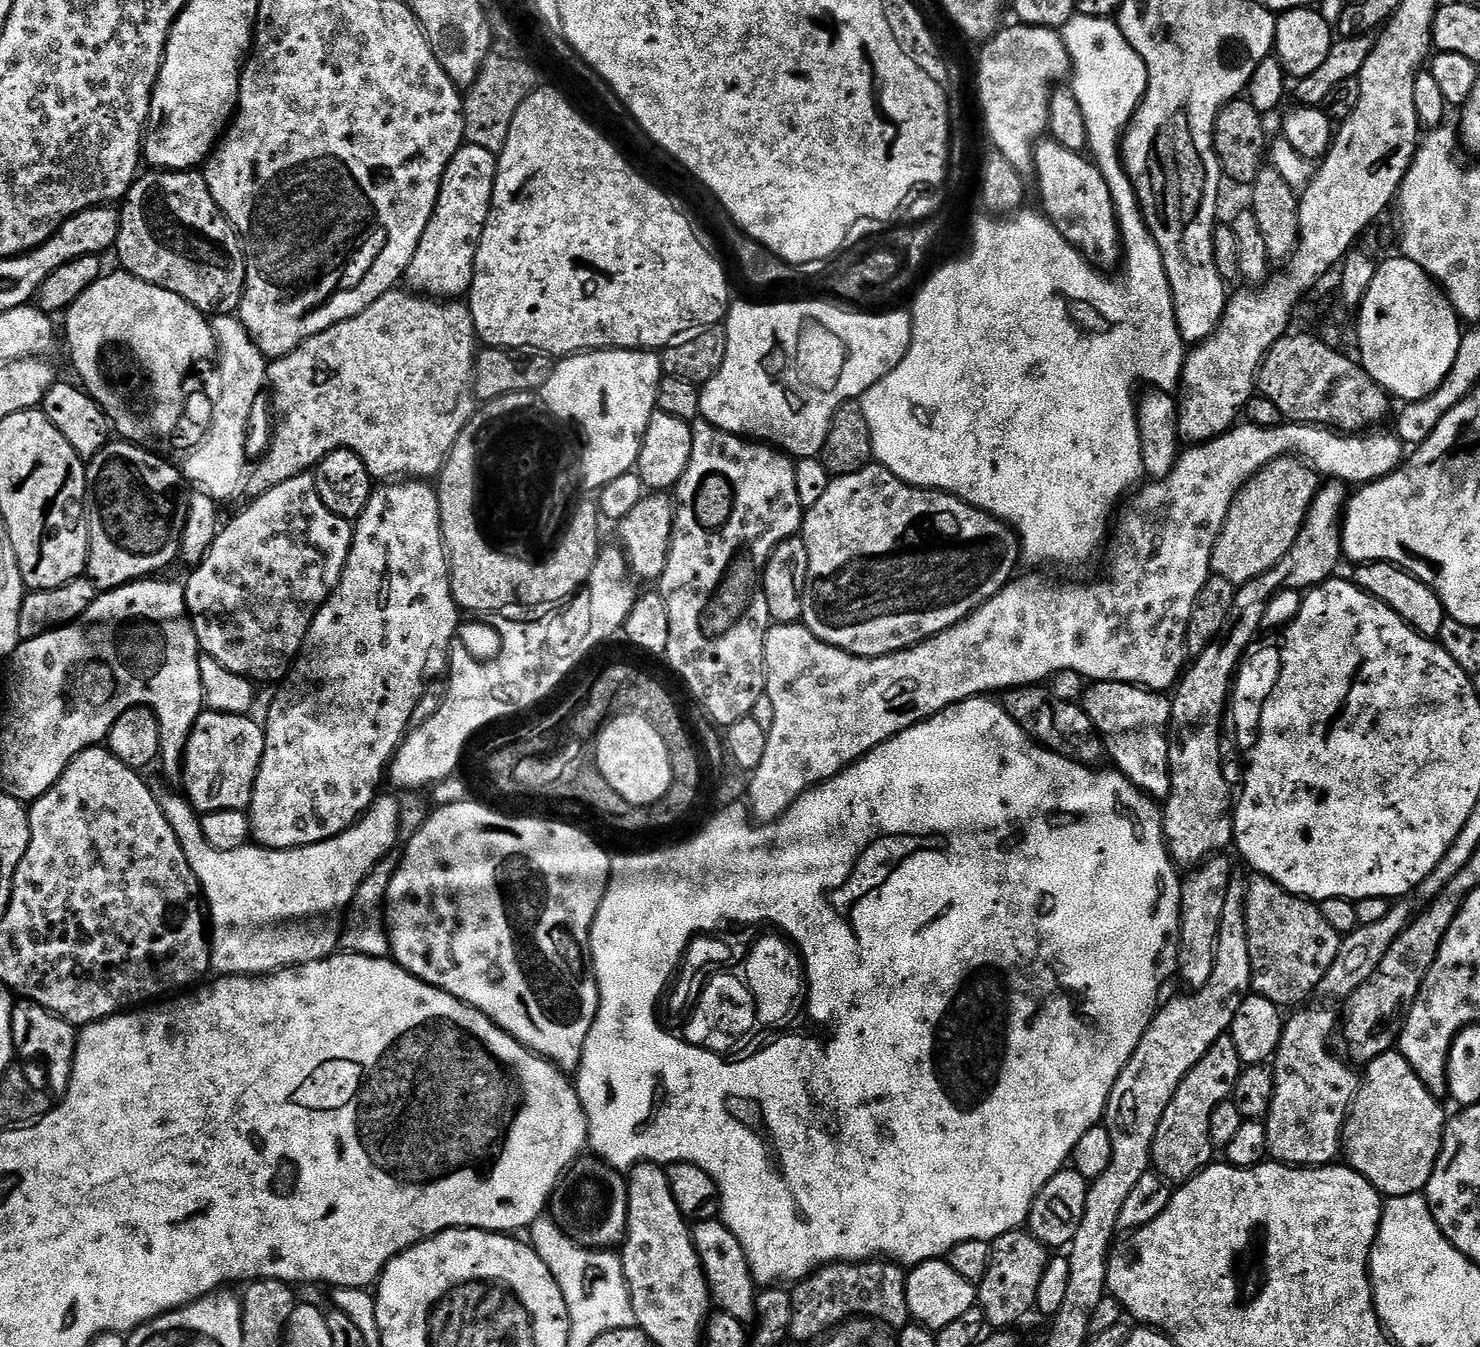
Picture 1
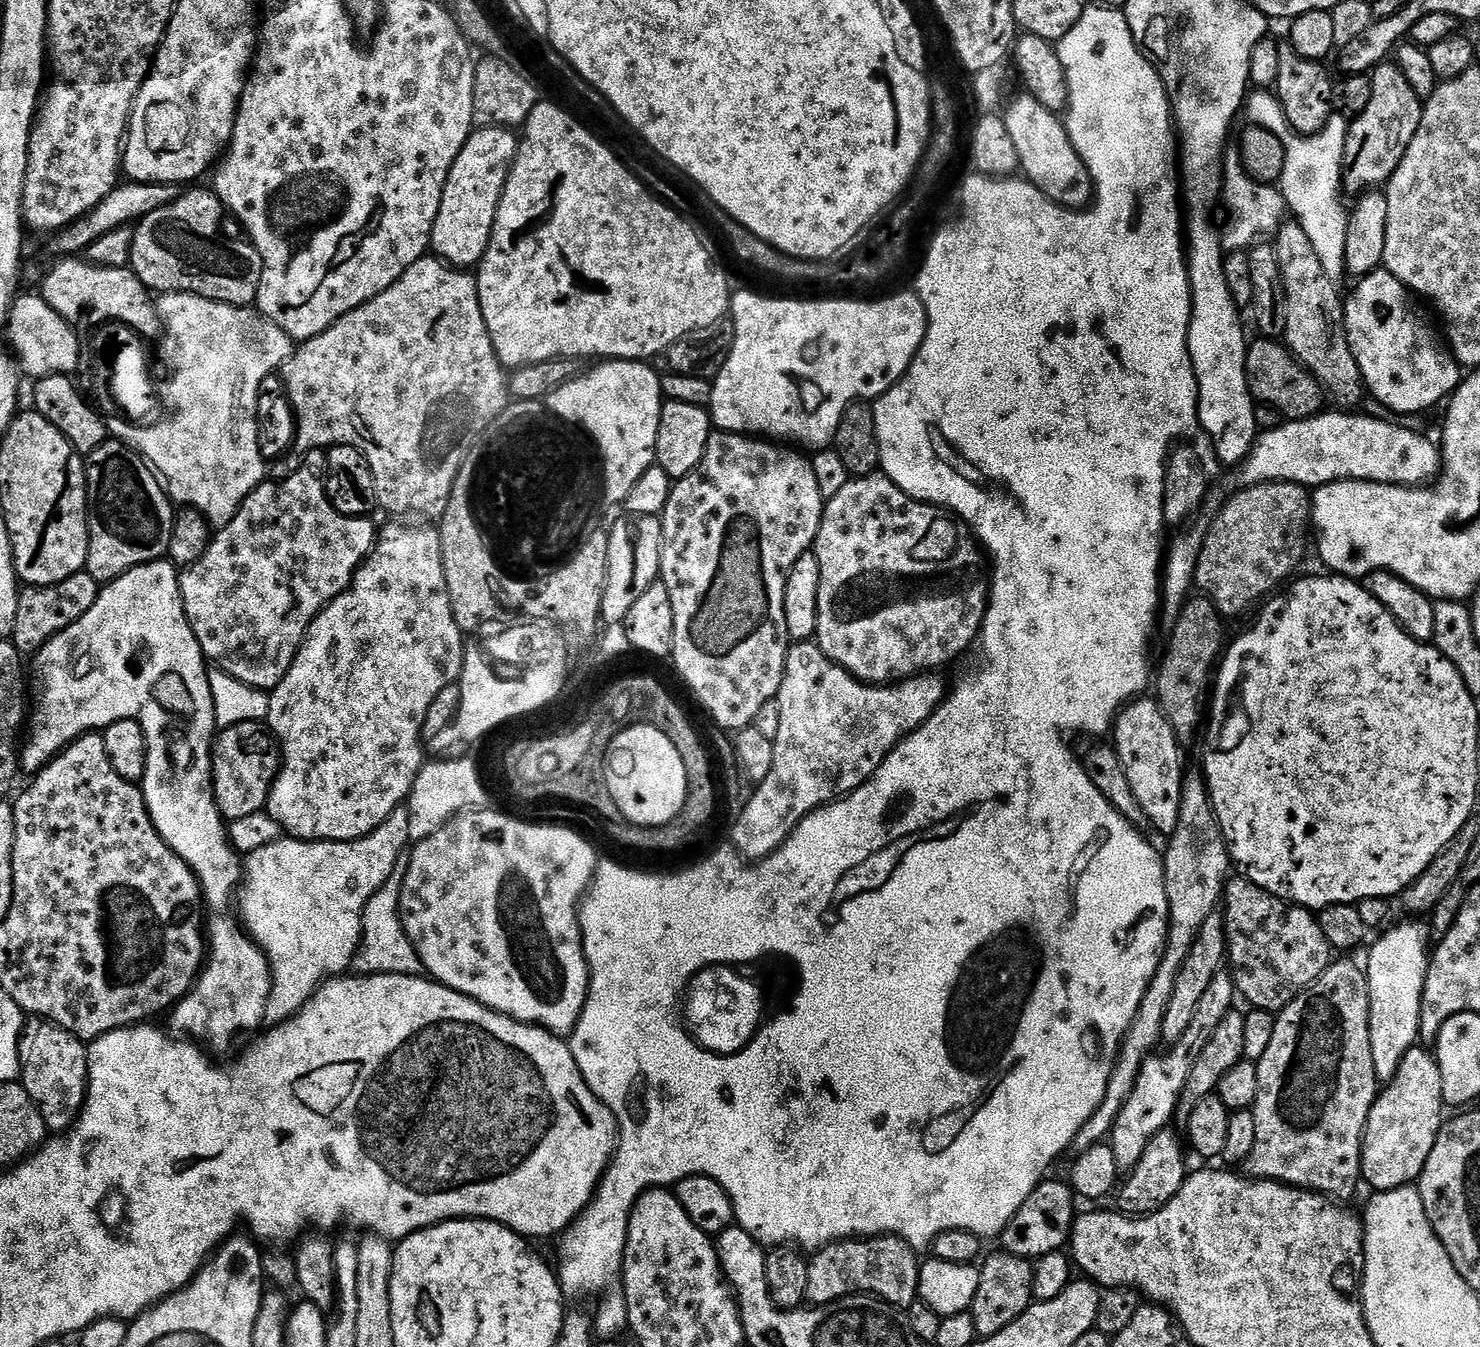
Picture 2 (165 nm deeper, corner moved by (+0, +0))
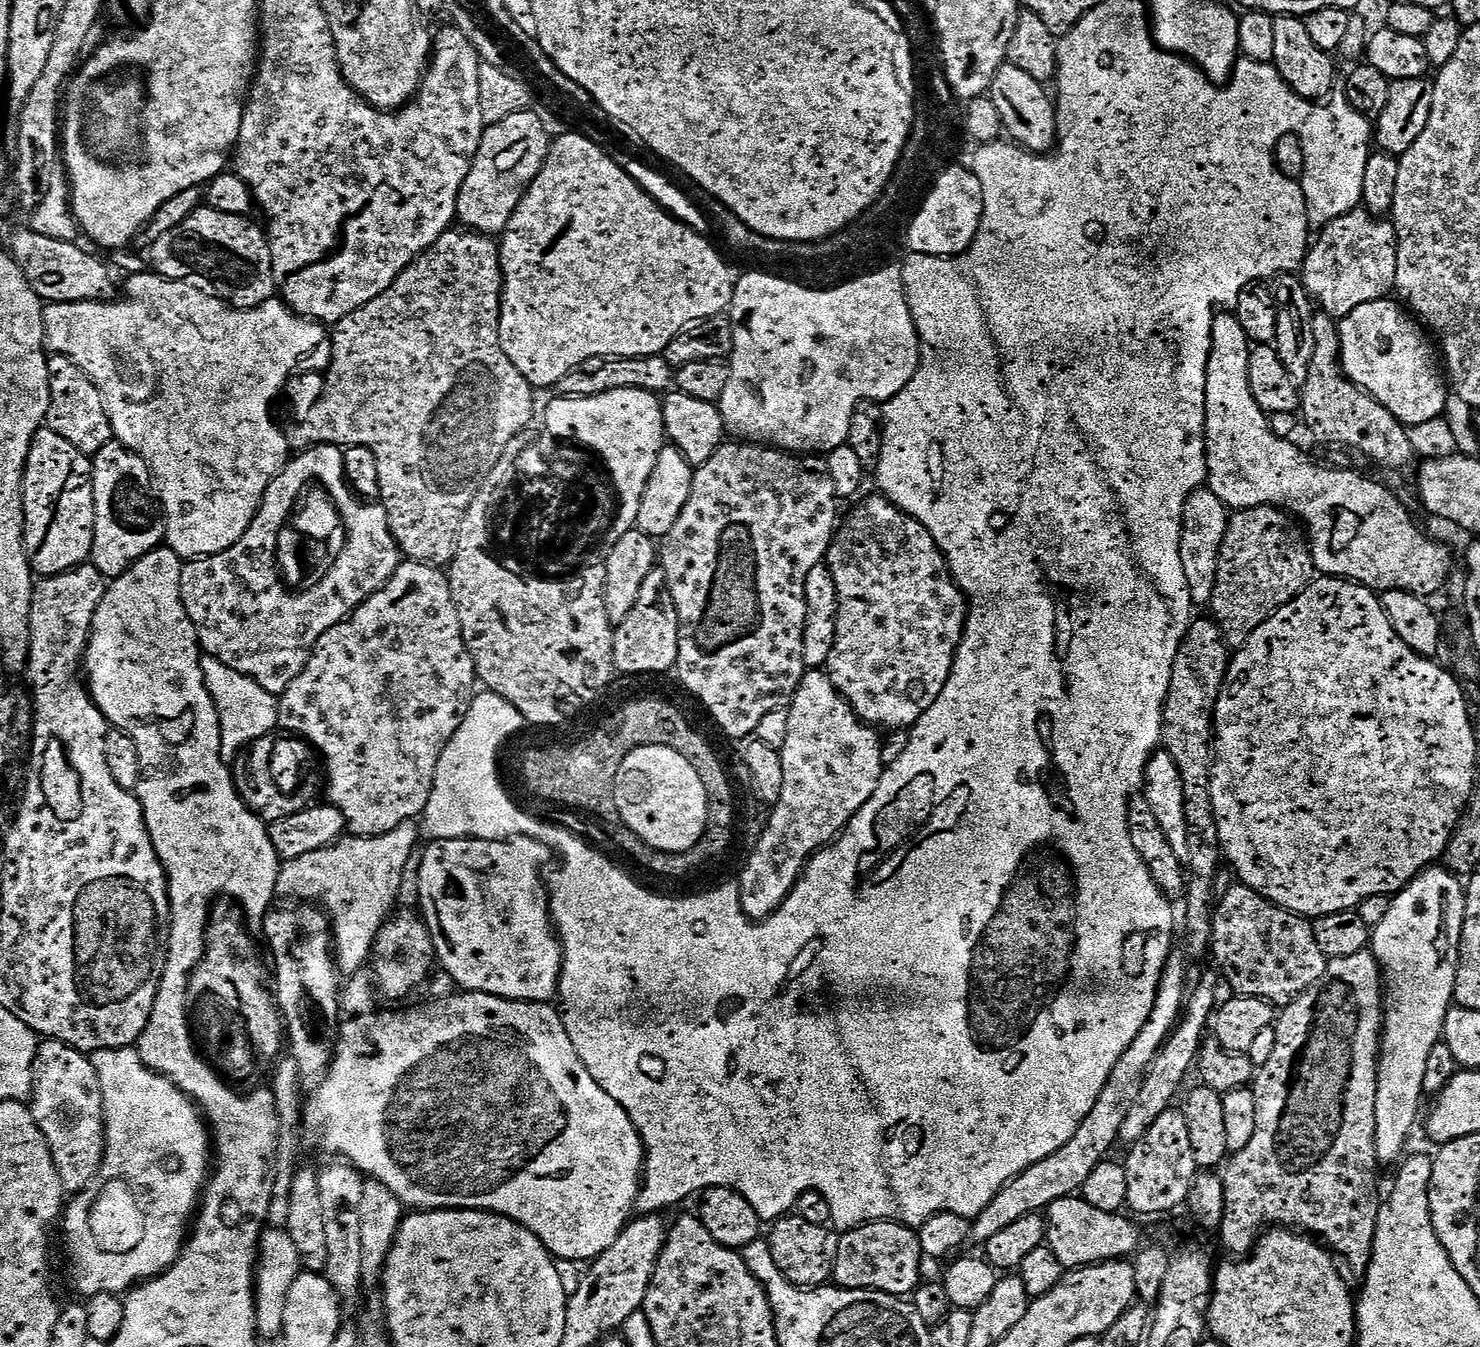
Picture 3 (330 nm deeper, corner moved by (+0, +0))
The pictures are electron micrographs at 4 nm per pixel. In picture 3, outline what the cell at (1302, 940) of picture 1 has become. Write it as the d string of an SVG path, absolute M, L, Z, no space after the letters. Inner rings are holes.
M1233 884L1233 888L1228 888L1225 892L1223 889L1216 901L1216 913L1212 916L1211 959L1216 959L1215 967L1223 983L1225 980L1233 988L1231 991L1235 995L1266 1000L1272 1006L1287 1006L1297 1000L1307 988L1317 984L1328 969L1329 959L1322 954L1314 939L1312 920L1280 907L1247 884Z

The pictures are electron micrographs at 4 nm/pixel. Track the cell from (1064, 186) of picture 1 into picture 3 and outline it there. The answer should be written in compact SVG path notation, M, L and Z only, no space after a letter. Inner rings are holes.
M1006 62L996 72L990 95L994 106L998 106L998 118L1004 123L1004 132L1012 135L1009 137L1019 147L1033 154L1048 154L1053 151L1056 144L1056 106L1045 85Z

